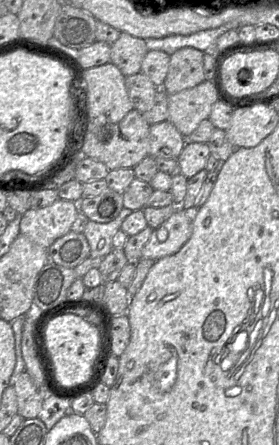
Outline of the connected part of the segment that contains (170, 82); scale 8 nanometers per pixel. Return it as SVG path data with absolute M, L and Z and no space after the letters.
M183 47L174 52L170 56L169 69L161 89L170 95L205 81L204 53L194 47Z

